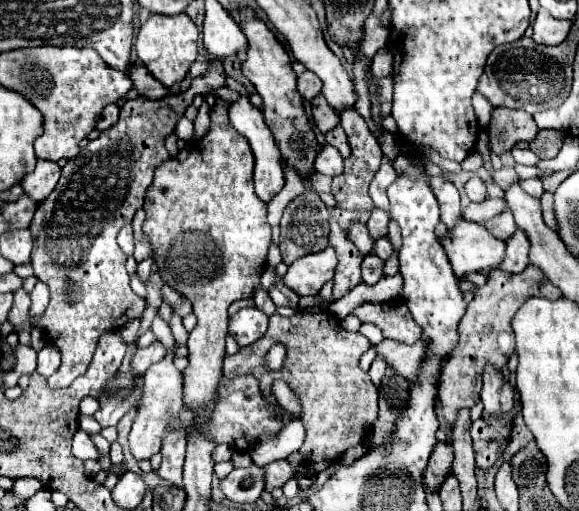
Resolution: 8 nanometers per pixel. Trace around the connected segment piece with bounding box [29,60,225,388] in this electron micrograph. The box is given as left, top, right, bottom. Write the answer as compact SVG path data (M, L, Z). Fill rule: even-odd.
M219 60L211 62L207 76L195 78L189 86L189 90L171 94L161 100L147 100L143 96L135 100L127 100L121 106L121 116L119 122L113 124L109 130L105 130L99 138L91 140L87 148L79 152L77 158L69 160L63 170L61 178L55 186L55 190L43 200L43 204L37 206L37 212L33 216L33 222L29 226L33 234L33 252L31 252L31 266L35 270L35 276L49 286L51 292L51 302L45 310L43 316L31 318L31 326L43 330L47 342L59 348L61 352L61 366L59 370L47 378L49 388L67 388L71 382L81 376L99 342L99 336L105 332L117 328L121 320L129 318L141 318L145 310L145 300L139 298L131 286L129 286L129 274L125 270L125 252L117 244L117 234L119 230L133 220L135 210L143 206L145 190L153 182L153 172L155 168L169 158L163 142L167 134L173 132L177 120L183 116L185 108L193 102L195 94L207 94L213 88L219 88L225 84L223 76L223 66Z

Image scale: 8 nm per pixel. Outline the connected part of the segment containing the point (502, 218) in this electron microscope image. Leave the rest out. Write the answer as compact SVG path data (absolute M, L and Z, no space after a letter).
M509 208L503 210L499 216L487 220L483 226L485 226L493 236L497 236L497 238L501 238L501 240L507 240L507 238L515 232L515 220L513 220Z

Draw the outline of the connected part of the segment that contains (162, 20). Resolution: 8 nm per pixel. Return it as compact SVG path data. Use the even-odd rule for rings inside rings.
M151 14L145 24L141 24L137 34L137 56L147 66L147 70L167 88L181 82L189 70L189 66L197 60L197 26L193 20L181 14Z

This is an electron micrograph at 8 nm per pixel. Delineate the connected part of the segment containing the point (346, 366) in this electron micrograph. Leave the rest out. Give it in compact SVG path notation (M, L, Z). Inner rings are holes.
M299 310L291 318L273 314L269 318L269 328L263 338L243 346L237 354L225 356L223 374L233 380L237 376L255 376L259 380L261 392L269 402L273 412L279 412L283 420L299 420L305 426L305 442L301 446L301 456L305 468L311 472L325 470L327 464L339 460L353 444L361 444L377 420L377 388L369 374L361 370L359 360L371 348L371 342L359 334L345 330L331 312L307 312ZM275 342L285 344L287 358L281 372L267 372L263 368L263 356L267 348ZM273 380L285 380L289 388L301 402L301 412L291 414L283 410L273 396Z

